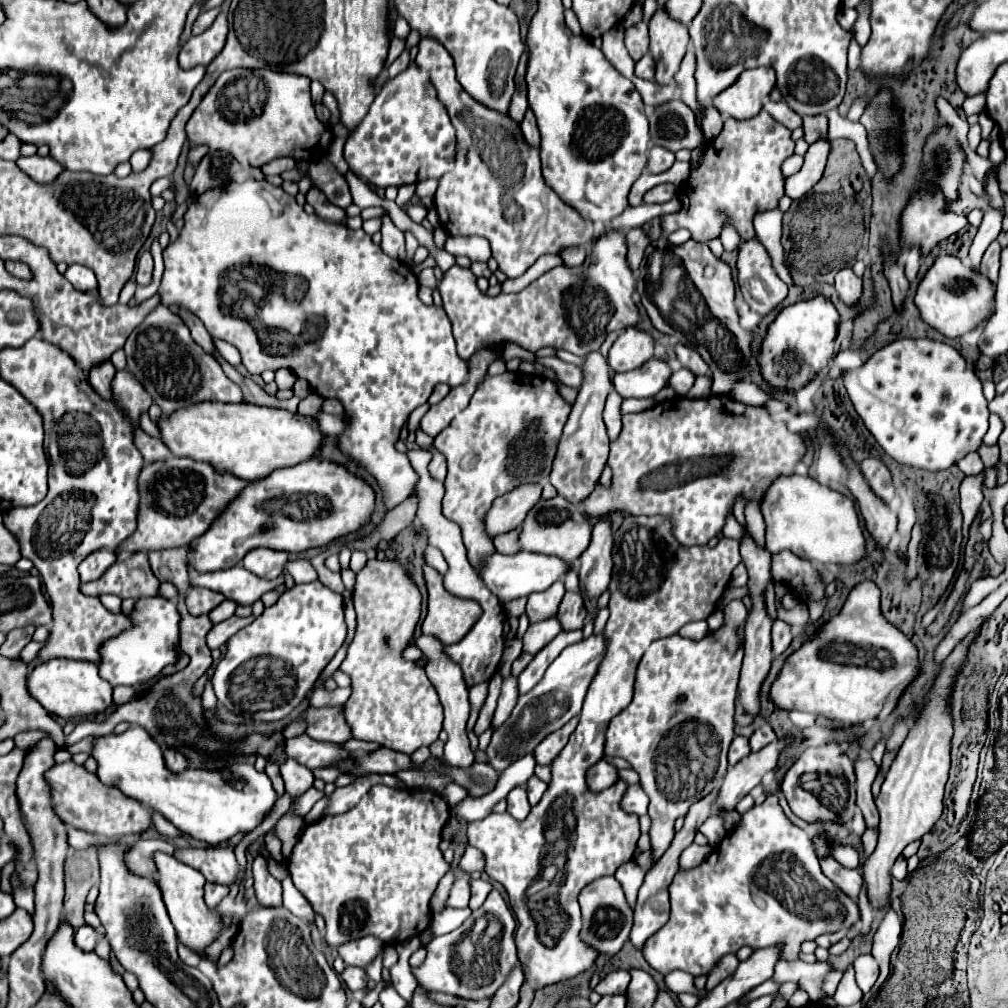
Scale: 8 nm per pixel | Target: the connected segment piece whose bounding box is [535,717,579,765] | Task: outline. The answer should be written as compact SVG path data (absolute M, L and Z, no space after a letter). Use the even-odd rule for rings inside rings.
M575 717L573 721L569 721L567 725L563 725L561 729L557 729L555 733L547 735L537 747L535 747L535 761L541 765L549 765L553 761L553 757L557 757L557 753L567 745L569 735L575 731L579 719Z

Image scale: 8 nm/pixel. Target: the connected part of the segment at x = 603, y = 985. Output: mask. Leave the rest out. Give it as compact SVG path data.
M613 971L605 979L601 979L595 987L599 995L615 995L615 993L625 993L629 985L629 971Z

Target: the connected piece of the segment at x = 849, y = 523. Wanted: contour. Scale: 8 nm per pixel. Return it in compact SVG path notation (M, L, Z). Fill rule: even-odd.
M781 477L769 489L761 513L767 523L767 549L779 553L783 549L813 561L817 565L855 565L865 559L865 535L853 499L833 491L811 477Z

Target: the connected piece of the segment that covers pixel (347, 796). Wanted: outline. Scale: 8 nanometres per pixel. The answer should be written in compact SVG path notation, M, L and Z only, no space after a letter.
M367 773L365 777L357 777L355 783L347 785L347 787L339 787L335 789L331 795L329 795L329 809L325 811L325 815L335 815L335 813L345 813L349 811L373 785L377 783L383 783L383 785L389 785L389 787L397 787L397 789L403 789L403 781L395 779L393 775L375 775L375 773Z

